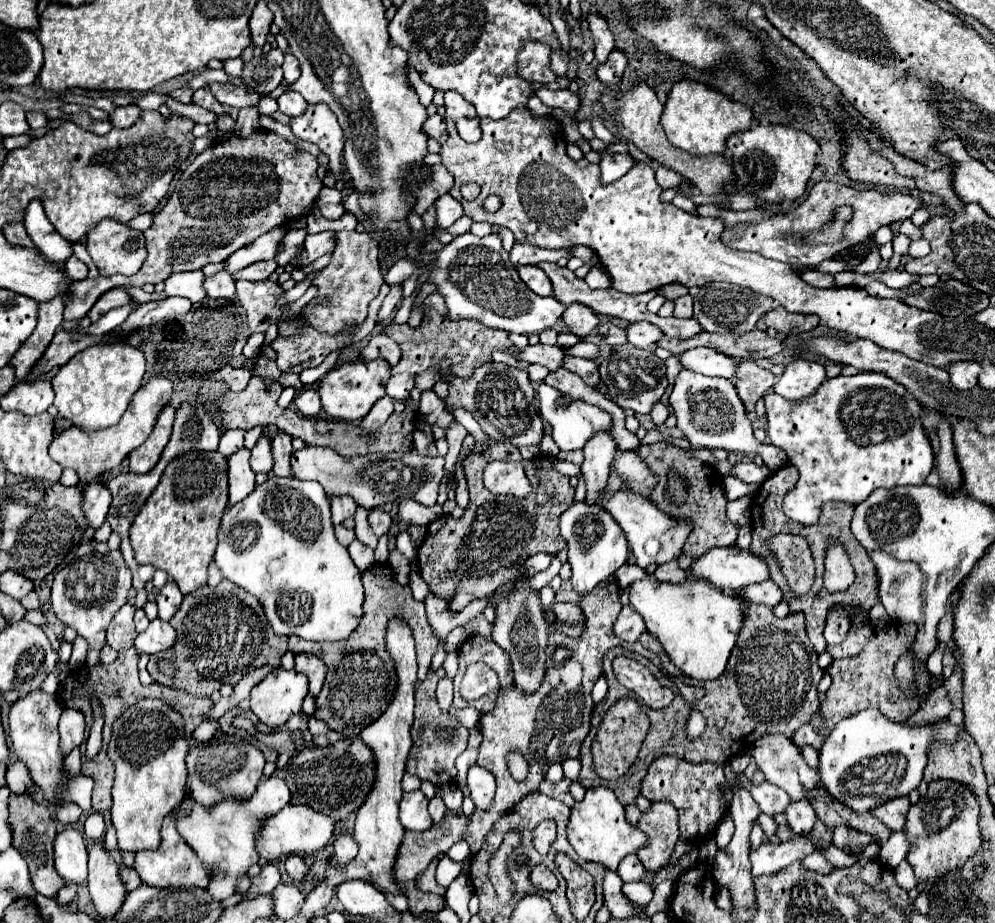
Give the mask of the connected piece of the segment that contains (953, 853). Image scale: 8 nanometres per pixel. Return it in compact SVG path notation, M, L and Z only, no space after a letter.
M935 780L929 784L927 792L917 804L911 804L903 828L909 840L907 862L915 870L915 878L925 888L931 888L935 880L943 874L961 868L967 858L971 858L979 846L979 804L973 792L951 780Z

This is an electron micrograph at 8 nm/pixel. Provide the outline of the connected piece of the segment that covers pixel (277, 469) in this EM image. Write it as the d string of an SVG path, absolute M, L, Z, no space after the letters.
M279 432L277 436L273 436L271 440L271 448L273 448L273 456L275 456L275 466L273 466L273 474L275 476L293 476L291 466L289 466L289 458L291 458L291 436L287 436L285 432Z

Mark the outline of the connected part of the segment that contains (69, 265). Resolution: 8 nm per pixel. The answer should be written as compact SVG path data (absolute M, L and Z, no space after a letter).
M71 256L67 262L65 262L65 268L67 268L67 276L77 282L77 280L85 280L87 278L87 264L77 260L77 256Z

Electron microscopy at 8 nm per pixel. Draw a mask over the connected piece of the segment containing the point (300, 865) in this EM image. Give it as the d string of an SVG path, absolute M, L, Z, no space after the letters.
M289 856L287 862L285 862L285 868L287 868L287 874L291 876L293 882L303 882L303 880L307 878L309 870L311 870L311 868L305 864L305 860L299 858L299 856Z

